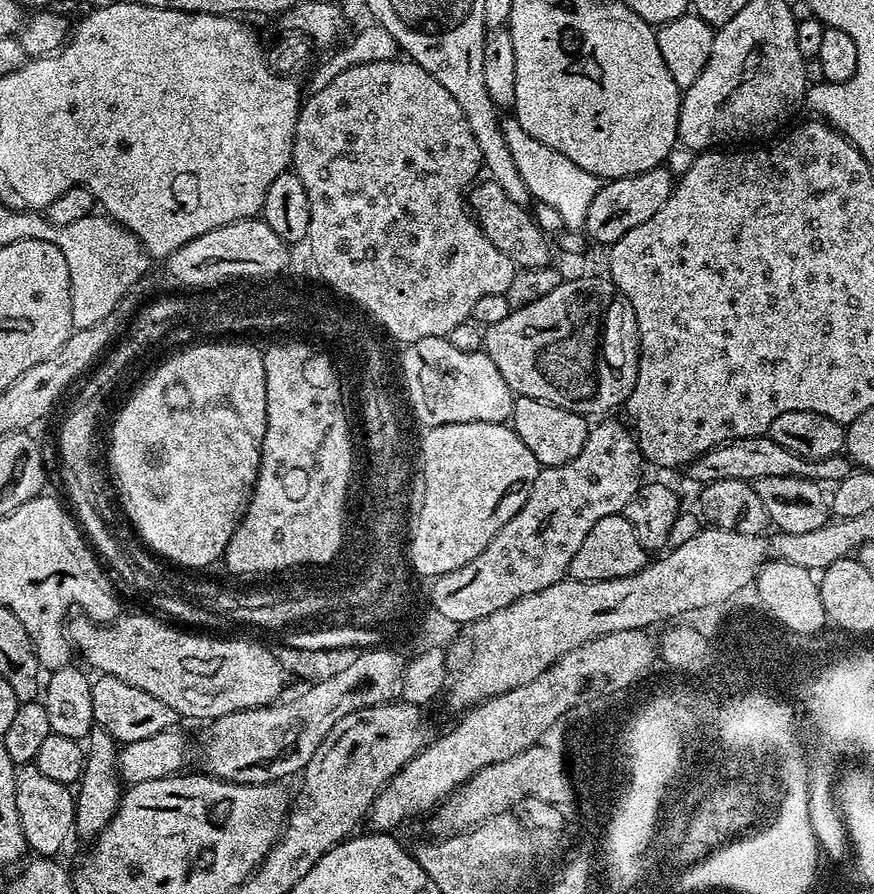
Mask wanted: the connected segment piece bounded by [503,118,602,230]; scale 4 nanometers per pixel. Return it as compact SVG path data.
M514 118L505 119L503 126L506 146L510 146L510 154L514 154L518 174L522 174L522 182L526 182L533 201L554 206L554 210L562 214L565 229L583 229L590 202L594 202L594 194L598 194L602 186L600 177L582 170L582 166L574 166L566 154L558 154L558 150L538 142L538 138L530 138Z

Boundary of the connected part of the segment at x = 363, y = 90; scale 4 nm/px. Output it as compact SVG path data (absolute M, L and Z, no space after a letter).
M397 58L350 66L342 70L342 74L338 74L338 78L334 78L334 82L328 83L323 90L311 93L300 106L290 168L306 189L306 202L310 202L306 247L312 255L312 264L316 267L317 274L337 297L351 302L373 321L376 319L394 339L401 340L401 345L407 346L422 338L447 337L454 326L471 317L478 298L483 298L486 294L505 294L510 282L514 282L516 264L510 262L510 258L506 258L506 254L502 254L502 250L498 250L498 246L494 246L490 238L486 238L486 234L480 229L480 223L466 203L472 185L477 183L482 172L482 157L474 134L470 134L470 122L466 122L466 114L462 114L462 106L454 102L450 90L446 90L446 86L442 86L438 78L426 74L426 70L422 70L422 66L414 61Z

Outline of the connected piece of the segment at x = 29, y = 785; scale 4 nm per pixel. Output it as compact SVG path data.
M28 762L16 769L16 801L22 834L29 849L40 858L52 858L60 854L56 852L63 850L68 839L73 839L76 827L76 797L73 789L62 782L54 782L54 778L46 778L46 774L42 774L35 763Z

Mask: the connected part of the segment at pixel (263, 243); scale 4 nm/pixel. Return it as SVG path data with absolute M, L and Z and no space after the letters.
M262 218L251 220L235 220L226 226L218 226L174 250L163 261L164 276L173 284L176 290L213 290L227 285L229 282L248 282L251 276L276 276L288 264L289 245L284 243L268 223Z

